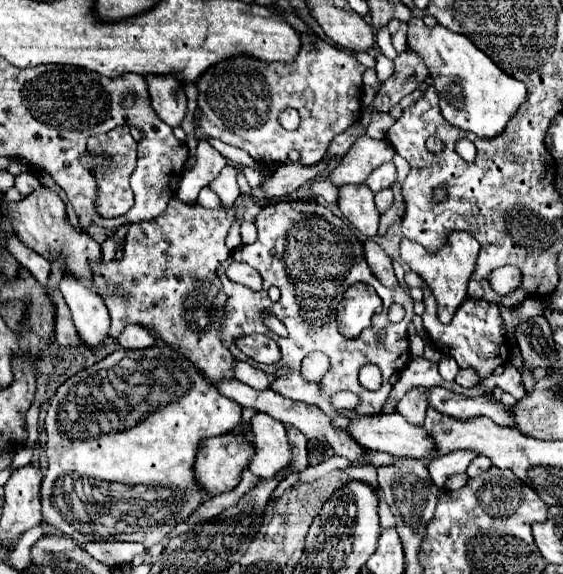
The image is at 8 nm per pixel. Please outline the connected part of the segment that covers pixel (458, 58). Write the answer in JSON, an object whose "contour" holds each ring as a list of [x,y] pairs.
{"contour":[[[413,17],[409,19],[407,45],[425,59],[435,81],[441,115],[457,129],[471,131],[481,139],[493,139],[499,133],[503,133],[509,119],[527,101],[525,85],[515,77],[509,77],[505,71],[501,71],[465,35],[453,33],[441,25],[429,29],[421,19]]]}

